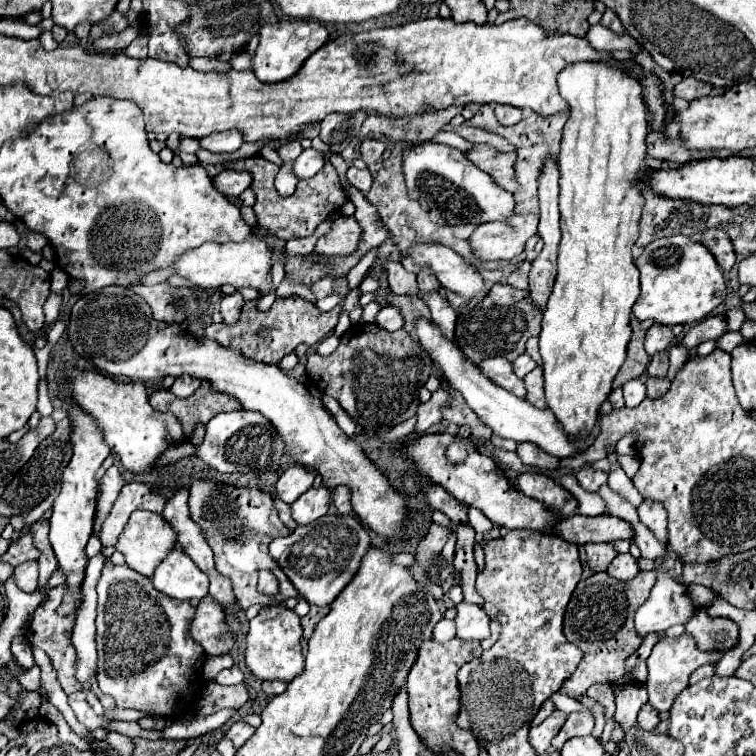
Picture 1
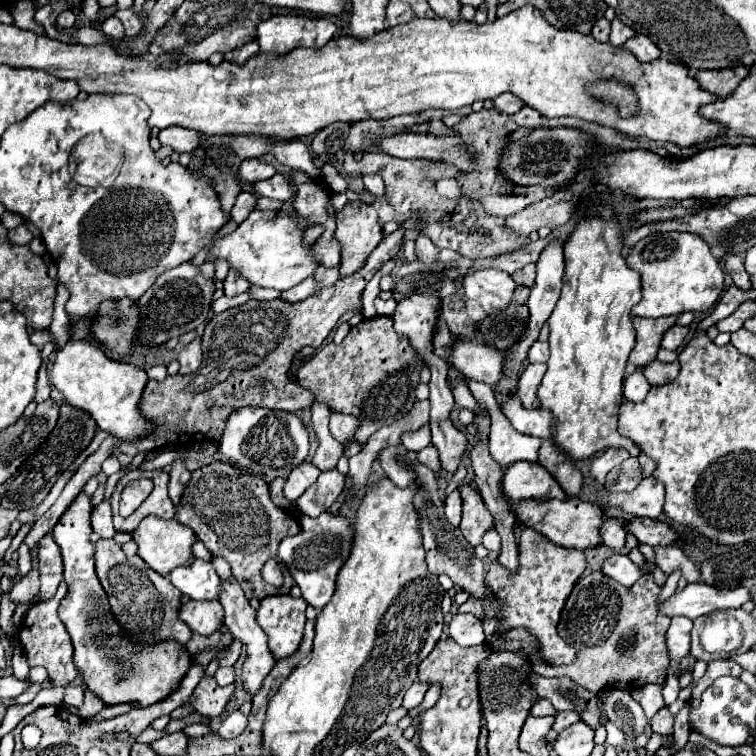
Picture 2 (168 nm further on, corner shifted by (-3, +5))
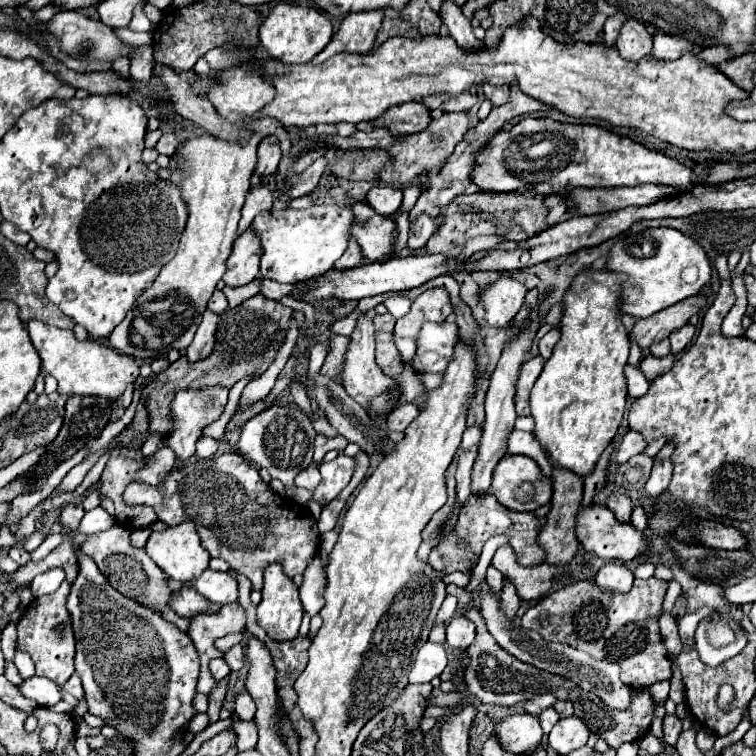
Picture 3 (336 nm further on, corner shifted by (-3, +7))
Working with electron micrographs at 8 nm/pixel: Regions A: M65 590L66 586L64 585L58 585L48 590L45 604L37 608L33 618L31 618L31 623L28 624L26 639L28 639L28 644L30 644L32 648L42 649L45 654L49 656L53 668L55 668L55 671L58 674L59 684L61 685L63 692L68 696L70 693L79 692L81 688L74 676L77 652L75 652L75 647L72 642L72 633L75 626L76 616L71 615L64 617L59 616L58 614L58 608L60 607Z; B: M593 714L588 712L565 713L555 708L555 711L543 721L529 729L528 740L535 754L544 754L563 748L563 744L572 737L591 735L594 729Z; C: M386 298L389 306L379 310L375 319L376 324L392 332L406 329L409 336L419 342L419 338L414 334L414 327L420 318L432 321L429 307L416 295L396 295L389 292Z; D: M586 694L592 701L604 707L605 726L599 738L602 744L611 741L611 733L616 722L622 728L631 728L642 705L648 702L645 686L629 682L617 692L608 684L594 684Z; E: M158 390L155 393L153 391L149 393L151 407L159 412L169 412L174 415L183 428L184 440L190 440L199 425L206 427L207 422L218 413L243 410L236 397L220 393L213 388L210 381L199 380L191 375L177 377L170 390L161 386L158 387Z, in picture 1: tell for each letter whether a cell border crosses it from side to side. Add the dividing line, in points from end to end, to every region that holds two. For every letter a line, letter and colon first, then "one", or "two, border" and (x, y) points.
A: one
B: two, border (568, 714), (550, 741), (551, 748)
C: two, border (389, 305), (394, 305), (400, 311), (404, 321), (402, 328)
D: two, border (614, 692), (615, 710), (613, 715), (616, 721)
E: two, border (201, 380), (198, 387), (185, 398), (177, 396), (170, 390)

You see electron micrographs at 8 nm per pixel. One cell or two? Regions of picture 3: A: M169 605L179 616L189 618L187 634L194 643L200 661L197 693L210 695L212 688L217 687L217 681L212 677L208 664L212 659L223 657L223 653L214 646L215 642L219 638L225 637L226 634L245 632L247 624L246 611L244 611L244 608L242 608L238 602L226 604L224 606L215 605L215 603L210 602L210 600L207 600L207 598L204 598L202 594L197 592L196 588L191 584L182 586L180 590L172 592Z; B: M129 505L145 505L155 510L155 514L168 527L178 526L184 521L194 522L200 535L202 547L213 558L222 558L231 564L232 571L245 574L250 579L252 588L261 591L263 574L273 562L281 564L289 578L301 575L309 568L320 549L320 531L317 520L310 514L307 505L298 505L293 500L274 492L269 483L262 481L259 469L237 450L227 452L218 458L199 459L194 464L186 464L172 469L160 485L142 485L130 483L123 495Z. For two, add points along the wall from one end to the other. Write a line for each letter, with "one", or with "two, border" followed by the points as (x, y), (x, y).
A: two, border (221, 606), (214, 612), (196, 613), (189, 619)
B: one

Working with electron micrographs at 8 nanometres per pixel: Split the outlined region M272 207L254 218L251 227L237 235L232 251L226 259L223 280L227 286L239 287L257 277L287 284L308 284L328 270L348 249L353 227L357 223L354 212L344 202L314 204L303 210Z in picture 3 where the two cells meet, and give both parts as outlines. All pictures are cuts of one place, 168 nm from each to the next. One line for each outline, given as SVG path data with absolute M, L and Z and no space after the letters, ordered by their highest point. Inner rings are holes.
M344 202L314 204L303 210L272 207L254 218L251 228L261 238L262 257L259 277L287 284L308 284L328 270L348 249L353 227L357 223L354 212Z
M249 227L237 235L232 251L226 259L223 280L227 286L245 286L259 277L262 257L261 238Z

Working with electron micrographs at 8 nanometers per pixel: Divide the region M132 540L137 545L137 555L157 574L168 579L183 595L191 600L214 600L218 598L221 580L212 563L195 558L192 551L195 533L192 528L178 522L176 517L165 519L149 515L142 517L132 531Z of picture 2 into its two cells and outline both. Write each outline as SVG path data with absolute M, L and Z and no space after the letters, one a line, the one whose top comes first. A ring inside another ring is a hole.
M149 515L142 517L137 528L132 531L132 540L137 545L137 555L157 574L167 576L174 568L191 564L195 558L192 551L195 533L192 528L178 522L176 517L165 519Z
M194 558L191 564L174 568L165 578L191 600L218 598L221 580L210 561Z

